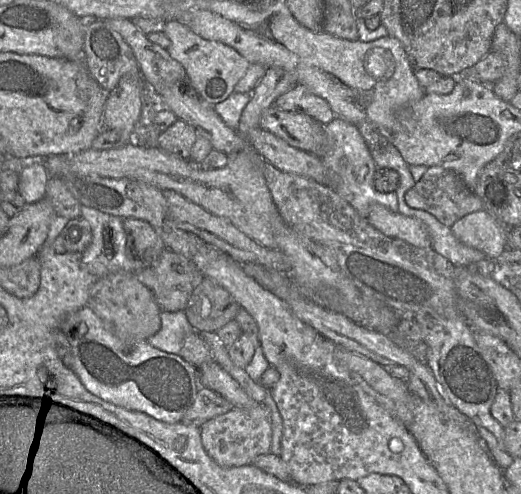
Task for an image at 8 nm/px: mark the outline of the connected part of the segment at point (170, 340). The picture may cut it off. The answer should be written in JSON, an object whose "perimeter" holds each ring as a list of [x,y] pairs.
{"perimeter":[[[161,310],[161,327],[147,339],[159,350],[180,355],[185,337],[195,331],[187,319],[185,311],[167,312]]]}

